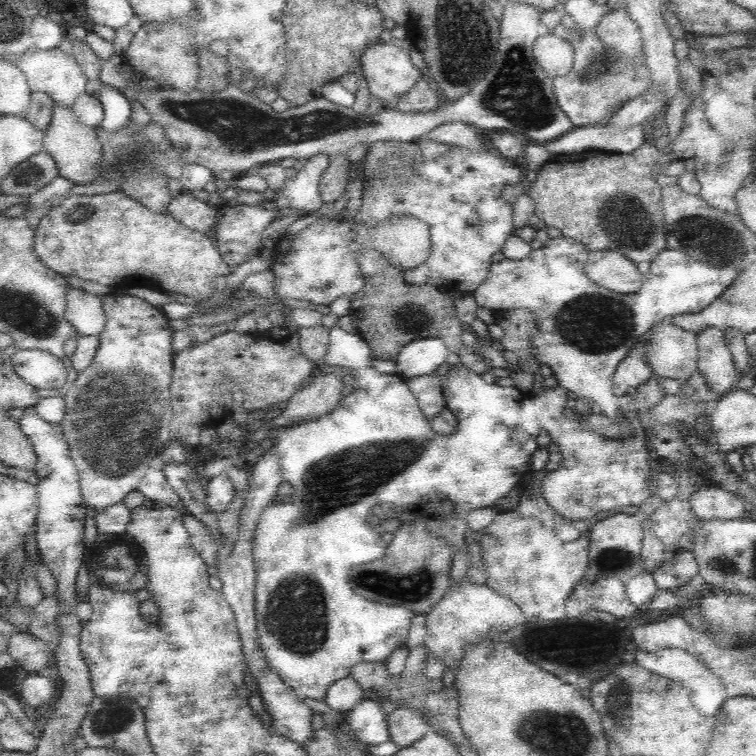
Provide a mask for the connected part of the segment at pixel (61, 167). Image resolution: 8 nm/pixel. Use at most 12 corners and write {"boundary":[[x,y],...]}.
{"boundary":[[54,108],[44,150],[60,176],[90,184],[104,156],[94,128]]}

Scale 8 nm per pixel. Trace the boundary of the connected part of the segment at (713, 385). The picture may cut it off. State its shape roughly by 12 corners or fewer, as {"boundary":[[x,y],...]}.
{"boundary":[[724,330],[696,334],[698,370],[720,398],[738,388],[740,374]]}

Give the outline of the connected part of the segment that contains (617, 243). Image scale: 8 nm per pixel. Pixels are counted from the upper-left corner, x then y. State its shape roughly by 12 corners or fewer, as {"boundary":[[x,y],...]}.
{"boundary":[[552,156],[528,188],[536,216],[596,252],[666,250],[656,164]]}

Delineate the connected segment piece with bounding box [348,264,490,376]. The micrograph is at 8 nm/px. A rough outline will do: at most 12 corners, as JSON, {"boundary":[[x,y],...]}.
{"boundary":[[386,264],[350,296],[348,316],[374,360],[440,338],[480,376],[454,300]]}

